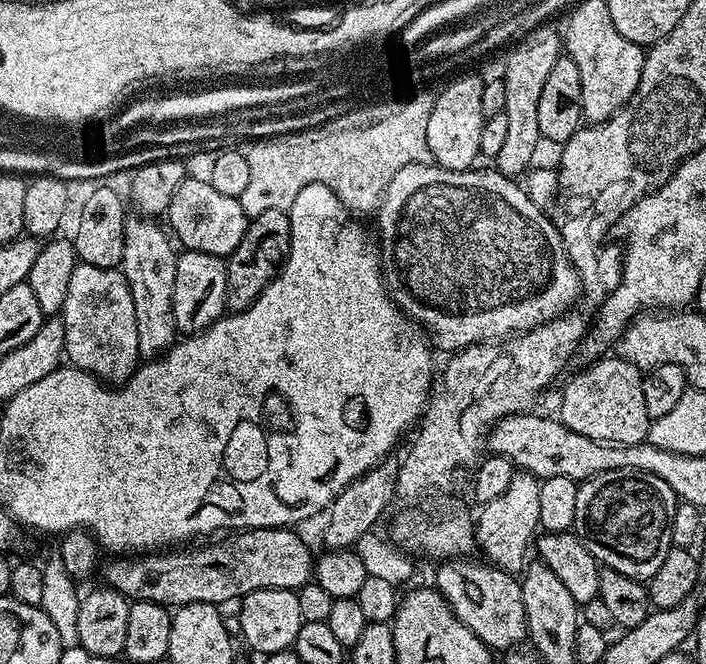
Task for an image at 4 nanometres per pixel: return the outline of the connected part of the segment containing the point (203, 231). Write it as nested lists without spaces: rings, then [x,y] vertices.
[[[192,176],[185,177],[175,191],[166,218],[170,220],[173,235],[177,239],[184,238],[185,249],[225,258],[237,248],[242,235],[248,229],[250,219],[242,210],[237,197],[219,194],[211,181],[192,178]]]

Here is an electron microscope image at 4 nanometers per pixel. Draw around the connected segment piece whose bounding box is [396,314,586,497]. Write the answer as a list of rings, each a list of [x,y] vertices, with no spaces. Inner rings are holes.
[[[565,314],[545,324],[539,324],[537,328],[531,328],[507,342],[471,344],[469,348],[461,348],[459,352],[449,355],[444,377],[441,380],[439,377],[438,380],[438,391],[429,399],[428,407],[424,409],[423,417],[419,421],[420,433],[409,446],[408,453],[400,460],[400,469],[396,475],[397,493],[401,497],[416,496],[427,488],[444,488],[455,478],[459,468],[471,469],[481,459],[482,441],[487,437],[488,429],[502,418],[527,413],[531,409],[528,407],[539,398],[540,391],[559,374],[575,350],[577,352],[585,335],[586,324],[584,328],[582,321],[575,320],[572,314]]]

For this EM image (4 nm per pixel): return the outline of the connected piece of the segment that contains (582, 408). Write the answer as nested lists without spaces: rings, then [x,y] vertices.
[[[615,354],[589,364],[592,364],[589,368],[569,378],[560,396],[560,423],[574,430],[574,434],[586,434],[586,438],[600,440],[603,444],[645,443],[650,421],[646,401],[642,399],[644,376],[641,369]]]

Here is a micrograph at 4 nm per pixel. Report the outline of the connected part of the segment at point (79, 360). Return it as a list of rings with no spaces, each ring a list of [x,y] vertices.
[[[77,263],[74,274],[70,274],[70,286],[66,290],[66,302],[62,313],[64,321],[64,354],[67,363],[73,368],[81,368],[82,371],[90,373],[101,382],[107,382],[112,386],[119,386],[136,371],[141,363],[142,357],[138,350],[138,326],[134,323],[134,298],[130,298],[130,286],[126,282],[124,273],[119,268],[103,268],[102,266],[90,266],[89,264]]]

